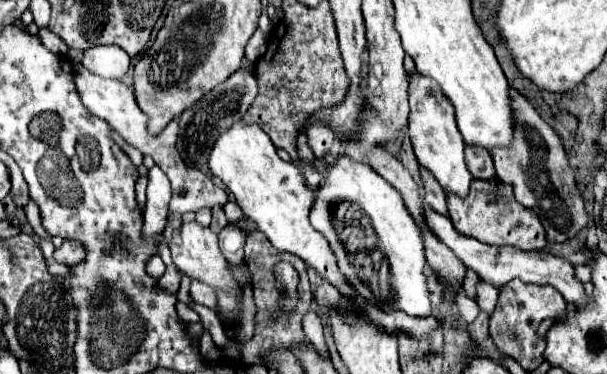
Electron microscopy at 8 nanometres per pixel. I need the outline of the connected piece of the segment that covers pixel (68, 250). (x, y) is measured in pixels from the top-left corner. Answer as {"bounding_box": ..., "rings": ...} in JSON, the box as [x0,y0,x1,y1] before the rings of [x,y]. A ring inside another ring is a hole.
{"bounding_box":[52,241,84,265],"rings":[[[64,241],[62,243],[62,247],[58,247],[56,251],[54,251],[54,255],[52,255],[52,259],[54,261],[58,261],[58,263],[66,263],[66,265],[76,265],[76,263],[80,263],[82,259],[84,259],[84,247],[80,245],[80,243],[76,243],[76,241]]]}

